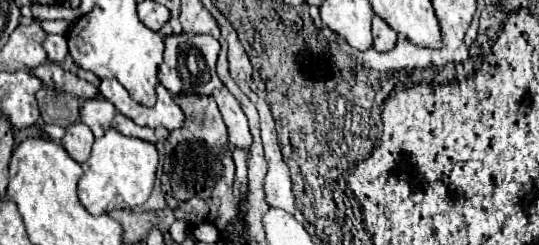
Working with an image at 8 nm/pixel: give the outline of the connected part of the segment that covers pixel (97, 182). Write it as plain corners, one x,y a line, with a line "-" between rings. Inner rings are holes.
110,128
92,146
90,158
82,164
84,176
78,182
78,198
82,206
94,214
106,214
118,208
136,208
144,204
154,188
154,174
158,166
156,146
138,138
130,138

